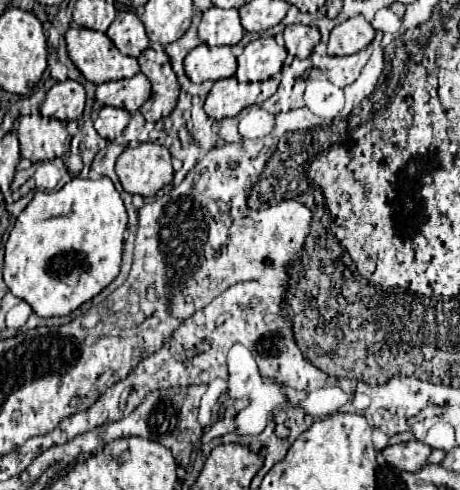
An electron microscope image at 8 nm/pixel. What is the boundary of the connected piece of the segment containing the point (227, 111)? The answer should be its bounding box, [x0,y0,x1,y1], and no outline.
[205,77,279,119]

